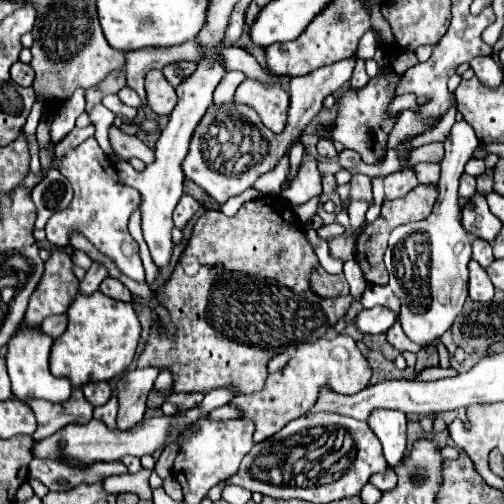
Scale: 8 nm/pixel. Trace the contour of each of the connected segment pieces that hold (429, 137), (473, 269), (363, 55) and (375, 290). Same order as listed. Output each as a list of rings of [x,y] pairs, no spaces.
[[[454,105],[433,129],[412,140],[412,148],[418,148],[431,142],[444,142],[444,139],[446,139],[450,133],[450,129],[456,122],[456,113],[457,109],[456,105]]]
[[[470,261],[468,269],[470,269],[470,281],[468,281],[470,299],[472,301],[490,301],[494,297],[494,285],[488,279],[486,271],[476,261]]]
[[[366,33],[358,45],[358,57],[360,59],[372,59],[374,51],[376,51],[376,39],[372,33]]]
[[[368,285],[361,298],[363,308],[369,309],[379,305],[388,307],[395,313],[399,313],[401,306],[400,301],[388,286],[389,285]]]

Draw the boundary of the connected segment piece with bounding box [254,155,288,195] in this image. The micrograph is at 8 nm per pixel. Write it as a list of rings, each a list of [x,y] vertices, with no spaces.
[[[284,155],[284,159],[272,171],[258,177],[254,189],[260,191],[262,195],[280,195],[286,175],[288,175],[288,155]]]

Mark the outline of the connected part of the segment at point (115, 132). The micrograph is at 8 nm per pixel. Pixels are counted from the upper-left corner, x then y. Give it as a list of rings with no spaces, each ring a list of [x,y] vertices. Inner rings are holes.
[[[110,127],[110,143],[114,153],[124,159],[138,157],[146,165],[154,161],[154,151],[150,147],[146,147],[136,135],[124,135],[118,127]]]

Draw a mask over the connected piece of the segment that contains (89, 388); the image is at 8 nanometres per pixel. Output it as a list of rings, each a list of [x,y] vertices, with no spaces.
[[[92,381],[92,383],[88,383],[88,385],[82,385],[80,389],[84,391],[86,399],[88,399],[94,407],[104,405],[104,403],[112,397],[112,389],[110,389],[110,385],[108,385],[106,381],[98,381],[98,383]]]

